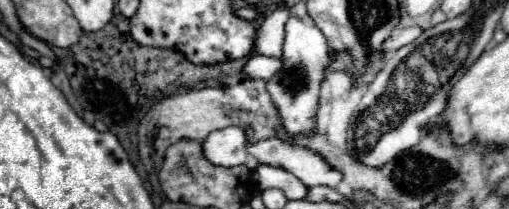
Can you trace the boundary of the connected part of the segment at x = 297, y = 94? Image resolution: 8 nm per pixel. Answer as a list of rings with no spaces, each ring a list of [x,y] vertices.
[[[289,18],[289,22],[285,24],[285,44],[281,58],[285,60],[283,70],[267,82],[271,100],[277,104],[279,116],[289,134],[313,134],[317,122],[315,114],[319,102],[319,84],[325,78],[323,70],[329,60],[327,40],[323,32],[313,22],[305,22],[301,18]]]

